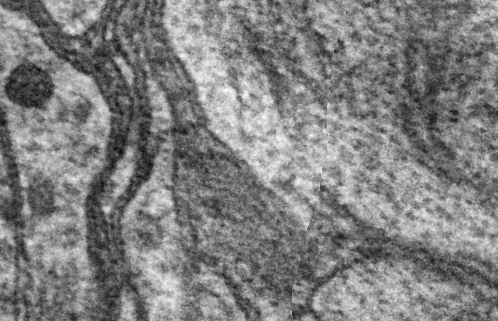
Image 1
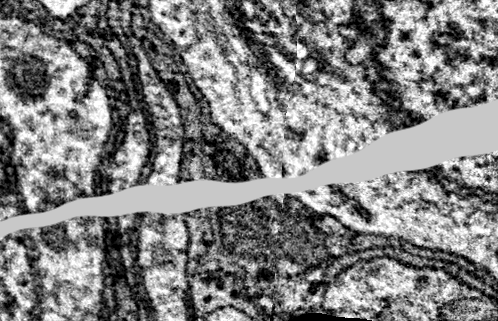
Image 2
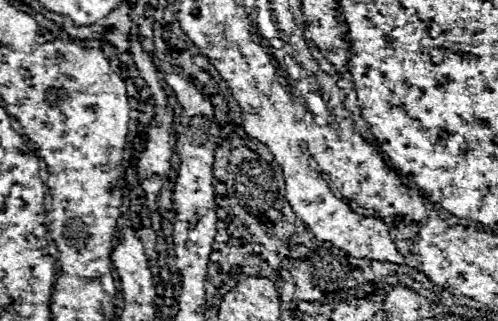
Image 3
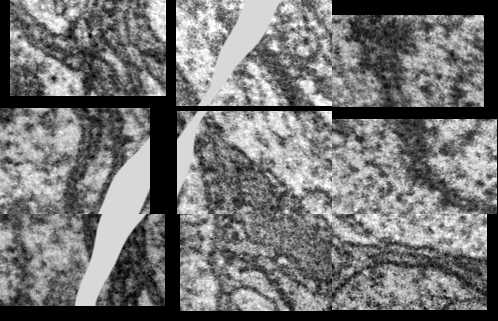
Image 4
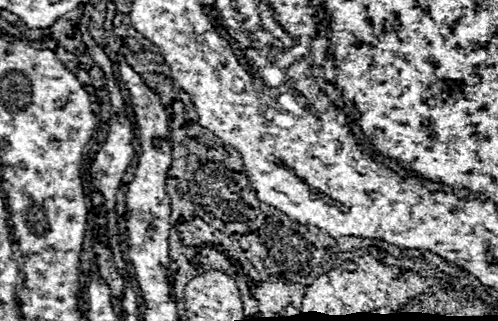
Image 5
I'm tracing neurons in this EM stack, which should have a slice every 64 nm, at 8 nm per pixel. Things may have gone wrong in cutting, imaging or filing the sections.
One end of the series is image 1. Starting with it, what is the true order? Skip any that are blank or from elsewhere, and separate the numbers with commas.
1, 4, 2, 5, 3

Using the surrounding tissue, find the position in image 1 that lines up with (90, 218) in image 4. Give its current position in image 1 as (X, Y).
(96, 227)

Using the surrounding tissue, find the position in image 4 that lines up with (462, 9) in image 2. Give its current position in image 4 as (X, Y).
(461, 82)

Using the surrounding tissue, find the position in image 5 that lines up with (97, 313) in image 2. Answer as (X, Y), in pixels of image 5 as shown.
(80, 285)

